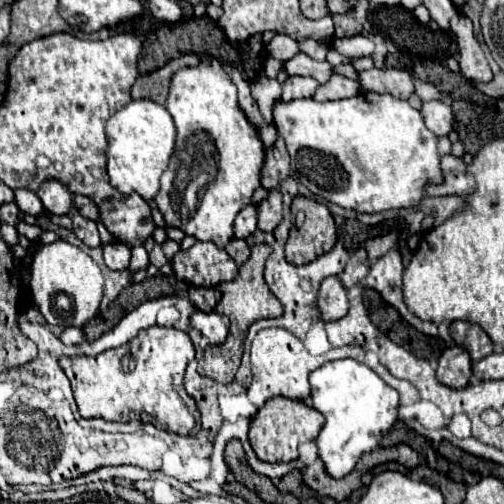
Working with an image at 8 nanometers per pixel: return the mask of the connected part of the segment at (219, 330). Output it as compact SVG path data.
M195 311L191 315L191 325L201 331L211 345L223 345L227 335L229 335L229 317L219 315L219 313L203 313L203 311Z

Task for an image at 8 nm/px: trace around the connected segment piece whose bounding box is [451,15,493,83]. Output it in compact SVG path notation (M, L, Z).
M455 15L451 19L451 31L457 35L457 41L459 41L461 73L471 81L483 81L483 83L491 81L493 73L485 61L479 41L473 35L471 21L467 21L467 17L463 15Z

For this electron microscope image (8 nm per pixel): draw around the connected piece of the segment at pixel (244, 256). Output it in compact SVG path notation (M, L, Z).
M233 239L233 241L225 247L225 251L233 257L233 261L235 261L237 265L243 265L243 263L249 259L249 255L251 255L251 251L249 251L249 247L247 247L247 243L245 243L243 239Z

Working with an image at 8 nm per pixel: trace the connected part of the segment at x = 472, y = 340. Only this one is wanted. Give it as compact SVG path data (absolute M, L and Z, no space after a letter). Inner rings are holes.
M453 321L449 327L449 333L455 341L455 345L463 347L471 361L479 361L487 355L493 353L493 343L487 337L487 333L475 325L475 323L467 323L467 321Z

